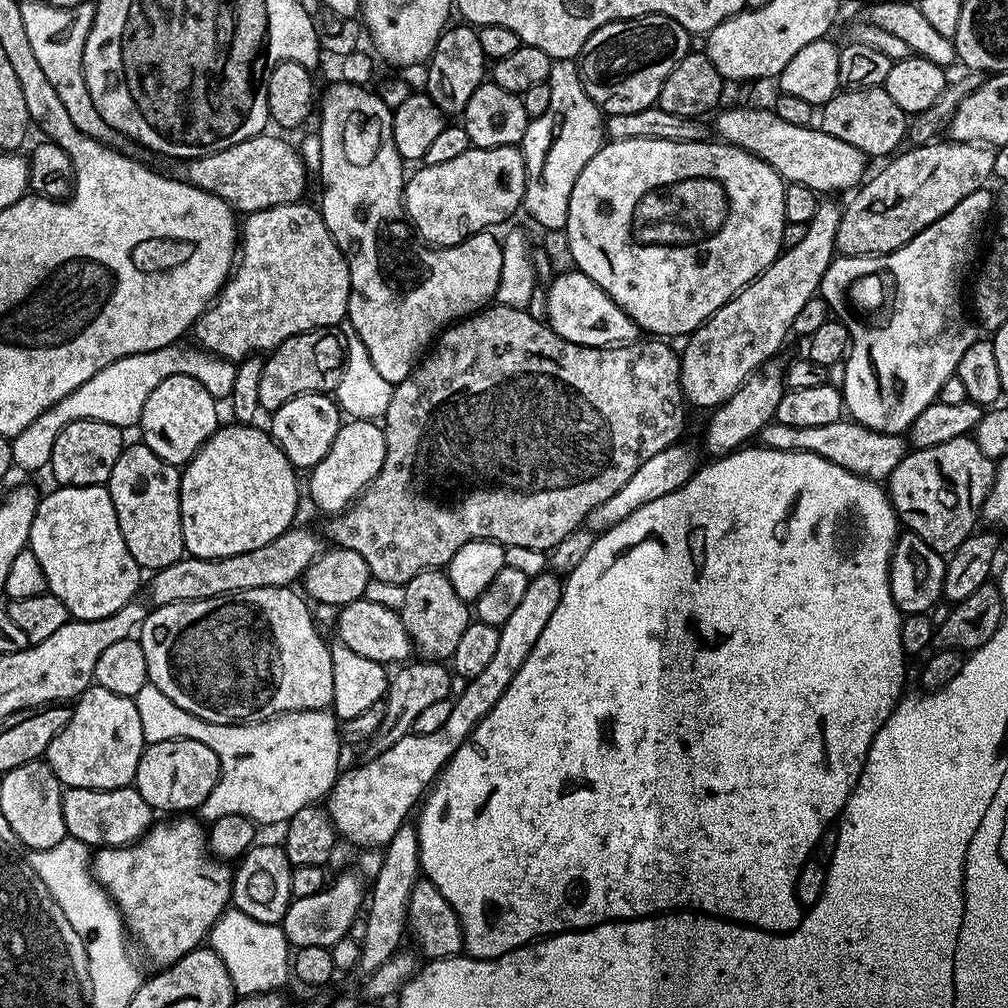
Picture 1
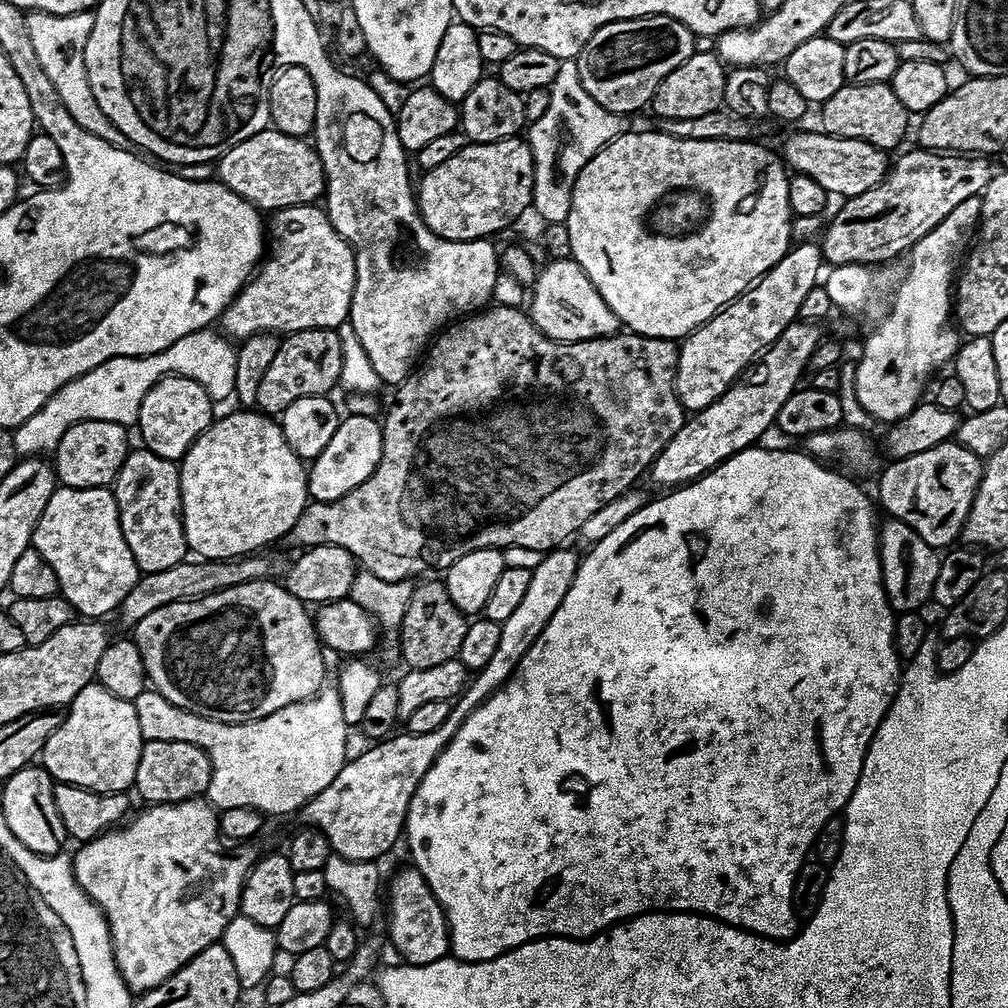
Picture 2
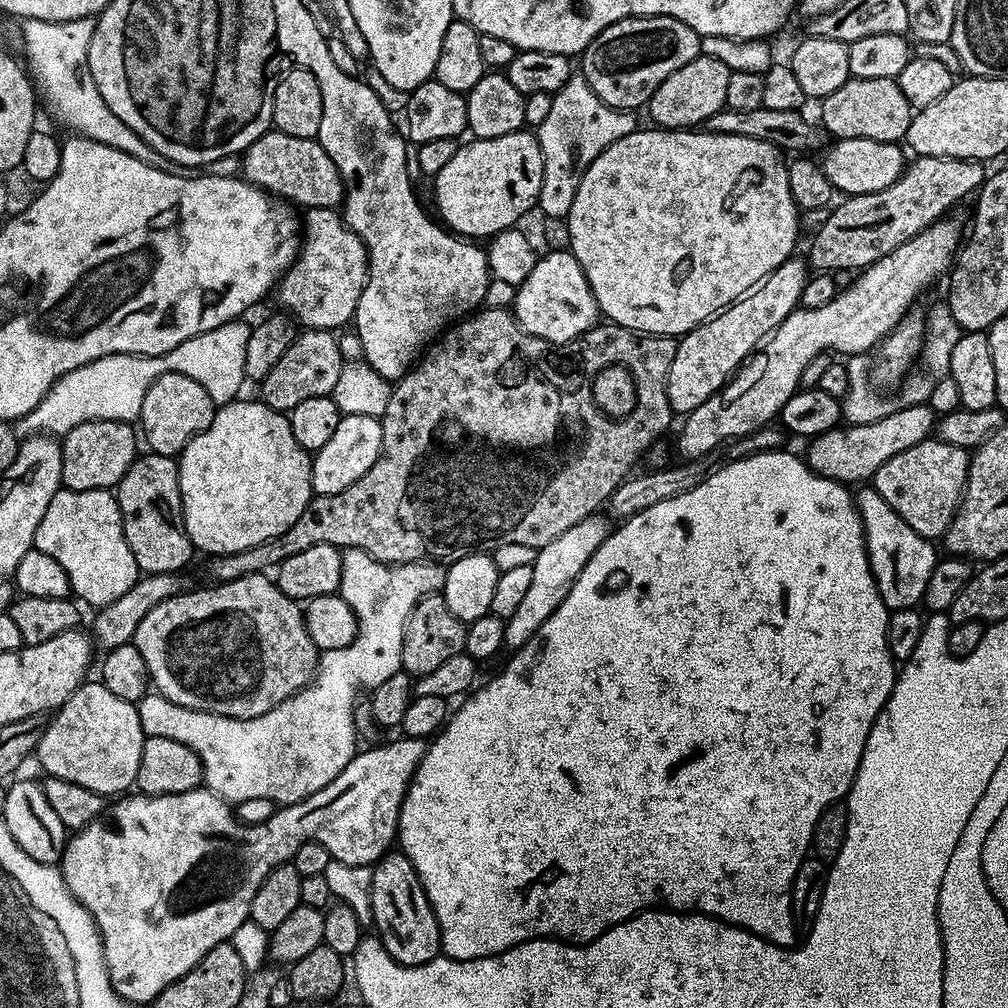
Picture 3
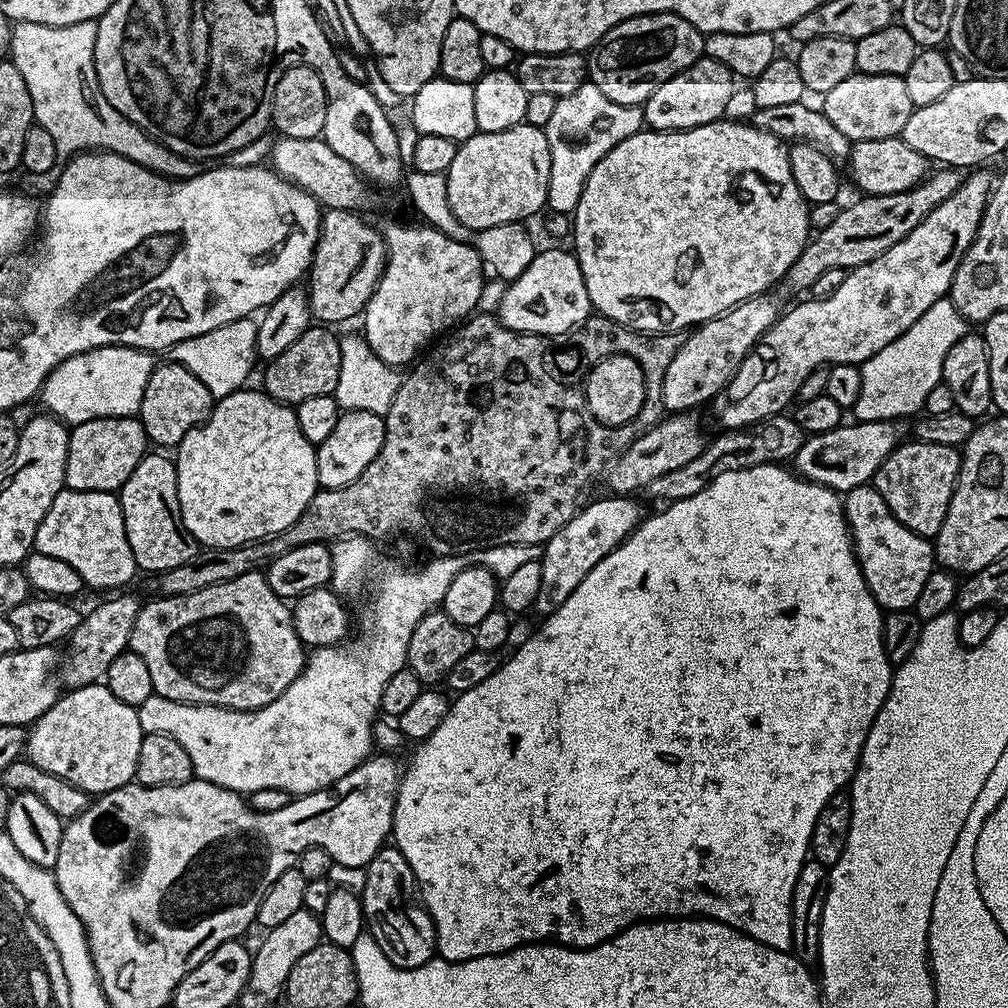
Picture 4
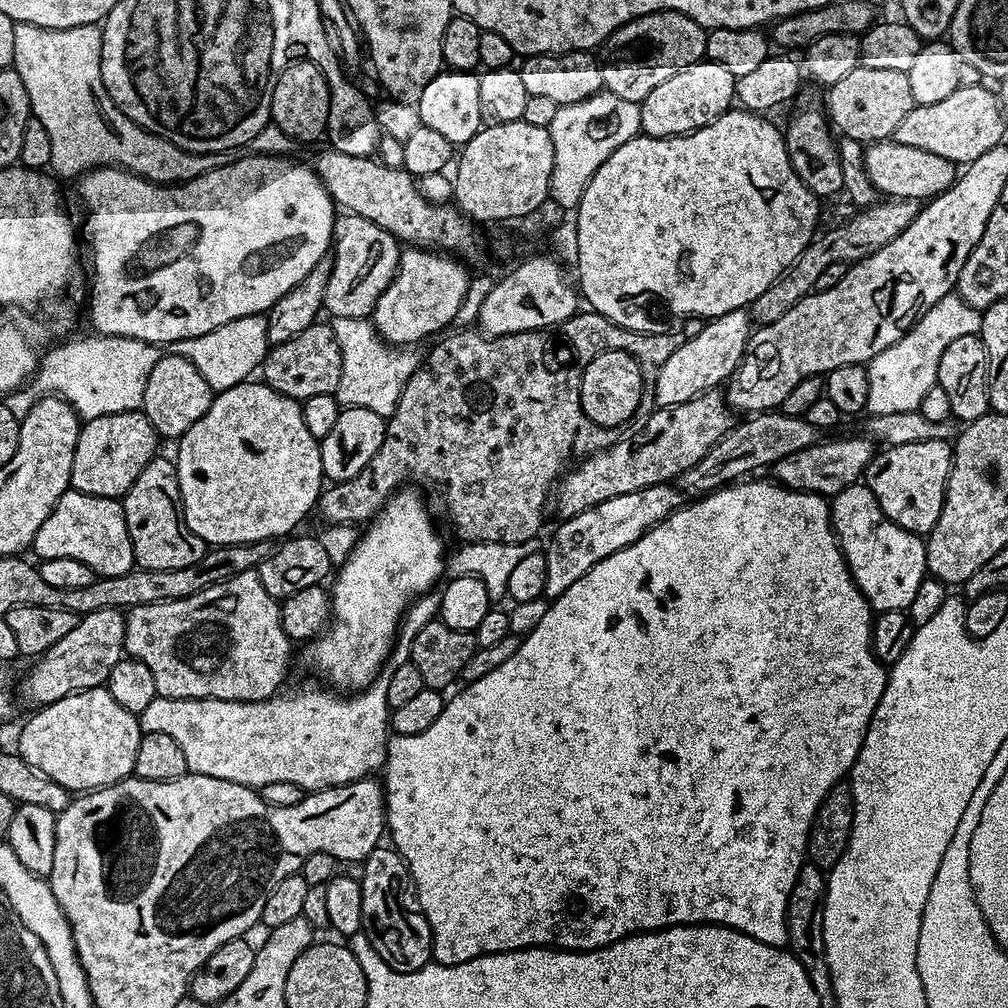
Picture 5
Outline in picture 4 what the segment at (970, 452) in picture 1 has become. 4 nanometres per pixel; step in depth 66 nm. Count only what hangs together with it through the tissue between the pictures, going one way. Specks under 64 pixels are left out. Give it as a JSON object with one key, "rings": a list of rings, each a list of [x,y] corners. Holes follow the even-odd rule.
{"rings":[[[913,439],[912,444],[908,443],[901,443],[900,447],[888,455],[886,462],[882,462],[882,466],[878,466],[874,477],[874,487],[878,490],[878,494],[882,494],[882,498],[886,498],[886,506],[890,506],[890,510],[894,514],[894,518],[898,518],[898,522],[902,522],[919,536],[935,538],[942,526],[942,518],[946,518],[946,510],[950,506],[950,498],[954,494],[954,486],[960,473],[961,449],[938,446],[934,442],[922,442],[918,439]]]}

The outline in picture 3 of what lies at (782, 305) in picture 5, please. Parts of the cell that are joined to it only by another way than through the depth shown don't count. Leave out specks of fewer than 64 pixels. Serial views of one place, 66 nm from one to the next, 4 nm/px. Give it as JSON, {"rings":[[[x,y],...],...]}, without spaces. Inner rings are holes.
{"rings":[[[916,156],[913,161],[913,164],[911,161],[905,167],[904,173],[897,180],[890,186],[886,186],[886,190],[847,197],[843,201],[845,204],[835,205],[836,212],[827,213],[829,216],[825,218],[824,225],[817,230],[816,237],[812,240],[812,249],[808,252],[807,259],[813,269],[824,274],[841,274],[840,272],[846,271],[847,268],[856,268],[855,270],[868,268],[883,256],[891,254],[894,249],[902,246],[910,238],[917,236],[919,232],[924,232],[935,220],[947,217],[951,213],[948,211],[959,200],[966,199],[968,195],[971,197],[986,179],[985,165],[978,160]]]}

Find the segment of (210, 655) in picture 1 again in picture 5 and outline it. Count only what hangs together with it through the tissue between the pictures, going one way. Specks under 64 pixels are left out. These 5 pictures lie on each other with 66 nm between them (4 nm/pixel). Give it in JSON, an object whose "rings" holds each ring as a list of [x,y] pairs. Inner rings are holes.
{"rings":[[[259,571],[243,572],[229,580],[223,580],[220,584],[210,586],[198,594],[190,594],[190,598],[182,598],[174,602],[158,602],[150,606],[138,606],[129,608],[124,621],[124,651],[133,660],[140,660],[154,674],[154,686],[158,696],[166,698],[190,698],[191,700],[237,700],[238,702],[250,702],[251,700],[268,700],[271,696],[281,691],[280,683],[288,672],[288,659],[292,656],[293,641],[289,640],[286,630],[282,630],[282,618],[280,617],[280,604],[277,597],[271,596],[262,586]]]}

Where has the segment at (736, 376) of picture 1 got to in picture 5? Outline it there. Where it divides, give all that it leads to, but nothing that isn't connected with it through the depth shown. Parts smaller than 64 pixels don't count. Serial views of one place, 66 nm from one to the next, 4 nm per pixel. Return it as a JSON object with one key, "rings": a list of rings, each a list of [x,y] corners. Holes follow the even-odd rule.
{"rings":[[[739,308],[730,314],[709,319],[705,324],[708,325],[698,329],[689,340],[681,339],[678,350],[674,350],[674,354],[670,354],[666,362],[662,362],[656,379],[656,403],[659,407],[678,406],[682,402],[690,402],[704,392],[719,389],[740,367],[749,335],[754,328],[749,313]]]}

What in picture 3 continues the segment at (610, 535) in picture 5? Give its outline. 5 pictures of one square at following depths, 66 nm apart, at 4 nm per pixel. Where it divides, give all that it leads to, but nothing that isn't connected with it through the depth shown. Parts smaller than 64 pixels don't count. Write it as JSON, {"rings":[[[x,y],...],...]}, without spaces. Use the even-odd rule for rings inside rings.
{"rings":[[[604,514],[582,518],[582,522],[578,522],[578,526],[570,526],[570,530],[558,534],[558,538],[554,538],[554,542],[538,549],[536,560],[531,564],[534,575],[530,581],[528,593],[521,605],[518,606],[518,610],[514,610],[514,614],[504,625],[505,649],[515,650],[521,648],[526,642],[530,642],[530,638],[536,636],[542,622],[546,622],[546,618],[550,618],[550,614],[554,614],[554,610],[558,610],[558,606],[562,606],[566,594],[570,594],[572,583],[578,578],[578,574],[582,574],[586,562],[590,562],[590,558],[596,553],[598,546],[602,546],[602,542],[606,542],[610,531],[610,523],[608,524],[607,519],[609,520],[609,517]]]}

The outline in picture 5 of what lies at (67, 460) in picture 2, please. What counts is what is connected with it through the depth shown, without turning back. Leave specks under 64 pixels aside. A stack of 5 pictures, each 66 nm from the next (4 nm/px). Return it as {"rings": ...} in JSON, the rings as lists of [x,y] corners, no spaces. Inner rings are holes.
{"rings":[[[140,410],[106,414],[102,418],[83,421],[74,446],[71,487],[91,496],[123,497],[130,486],[134,486],[138,474],[142,474],[144,467],[157,455],[156,443],[156,428]]]}

